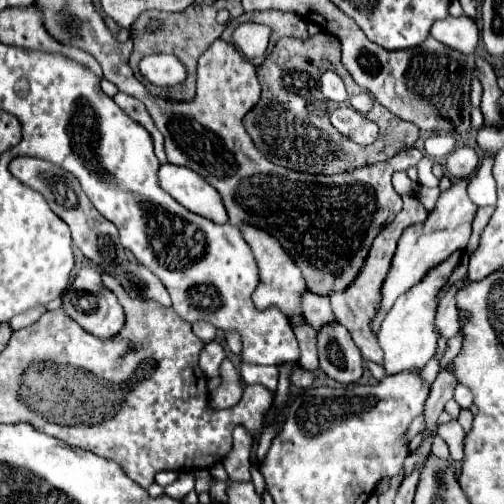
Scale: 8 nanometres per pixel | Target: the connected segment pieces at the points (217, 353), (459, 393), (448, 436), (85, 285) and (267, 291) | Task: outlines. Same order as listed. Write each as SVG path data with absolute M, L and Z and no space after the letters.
M212 341L200 353L200 369L206 373L206 377L219 376L218 367L224 359L226 359L224 347L218 341Z
M458 385L456 387L456 393L454 393L454 399L458 401L458 405L460 407L470 407L472 405L472 391L468 389L468 387L464 387L464 385Z
M450 421L446 425L440 425L438 435L448 443L451 458L454 461L462 461L464 458L464 440L466 433L460 427L458 421Z
M82 267L72 289L64 293L64 311L74 317L88 333L96 335L96 337L112 337L116 335L124 323L126 323L126 317L124 317L124 309L122 305L118 303L116 295L104 287L102 279L100 279L100 273L94 269L94 267Z
M242 225L240 229L260 267L260 283L258 283L256 291L252 293L252 301L254 301L256 309L266 311L270 307L276 307L288 317L292 327L304 325L306 319L300 309L300 299L308 287L306 287L306 281L304 281L300 269L296 267L294 259L288 259L288 253L284 253L284 249L280 249L280 243L276 243L276 237L272 237L270 233L264 233L262 229L256 229L252 225Z

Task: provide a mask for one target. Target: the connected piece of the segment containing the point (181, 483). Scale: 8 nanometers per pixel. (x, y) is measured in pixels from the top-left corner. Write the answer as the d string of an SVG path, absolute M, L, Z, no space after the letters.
M181 472L180 477L164 489L164 493L174 499L184 499L184 495L194 489L194 483L196 481L194 481L194 475L191 472Z

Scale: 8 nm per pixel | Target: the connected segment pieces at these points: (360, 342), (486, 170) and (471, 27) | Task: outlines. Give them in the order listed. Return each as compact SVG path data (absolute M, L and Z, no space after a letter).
M404 195L402 199L404 199L404 209L396 215L394 223L388 225L388 229L380 231L380 235L378 235L376 241L372 243L372 253L368 255L368 261L366 261L364 269L360 271L360 277L356 277L356 281L354 281L344 293L334 293L334 295L330 297L332 309L334 309L336 317L338 317L338 323L342 323L342 325L350 331L350 335L352 335L354 343L358 345L358 349L362 351L364 359L376 361L376 363L380 363L380 365L382 365L382 361L384 361L384 353L382 353L382 349L380 349L380 345L378 345L378 339L376 339L376 333L372 333L372 325L370 325L372 319L374 319L376 313L378 313L378 307L380 307L380 295L382 295L380 289L382 289L382 283L384 283L384 279L386 279L386 275L388 275L392 257L394 257L394 253L396 253L396 243L398 243L402 231L404 231L406 227L410 227L410 225L422 223L422 221L428 217L426 209L420 205L420 201L418 201L416 197Z
M482 153L480 167L476 169L468 185L470 199L480 207L496 205L496 181L492 177L492 165L494 165L494 157L488 157L488 153Z
M446 17L446 19L438 19L432 25L432 37L436 37L440 43L452 47L452 49L460 49L462 53L472 55L476 45L478 45L478 27L476 21L472 17Z

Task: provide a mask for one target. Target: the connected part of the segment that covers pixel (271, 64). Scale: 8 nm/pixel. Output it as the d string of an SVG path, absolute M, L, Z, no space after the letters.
M320 31L308 37L306 41L294 37L280 39L274 51L258 67L262 97L256 107L244 117L244 127L252 137L254 145L260 149L260 153L264 153L264 157L292 171L332 175L388 161L394 155L414 147L420 137L420 129L412 123L400 121L396 115L388 113L388 109L384 109L380 103L374 103L374 111L366 113L366 117L380 127L380 137L374 145L364 147L344 137L330 123L330 113L338 105L328 101L320 91L320 77L328 69L336 71L342 77L348 93L364 91L352 81L352 75L340 63L340 41L326 31Z

